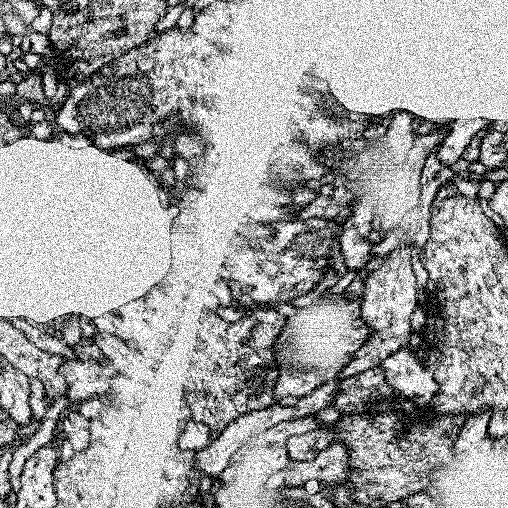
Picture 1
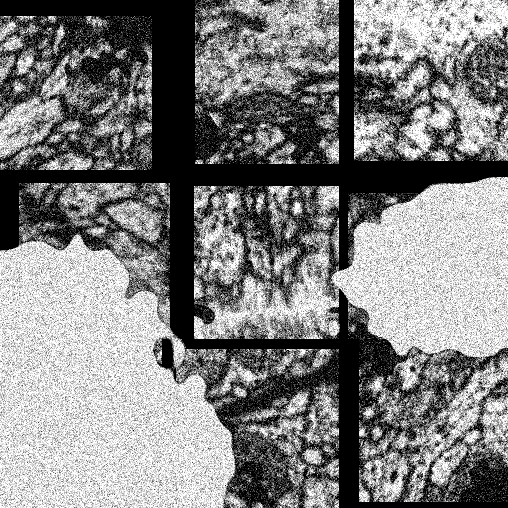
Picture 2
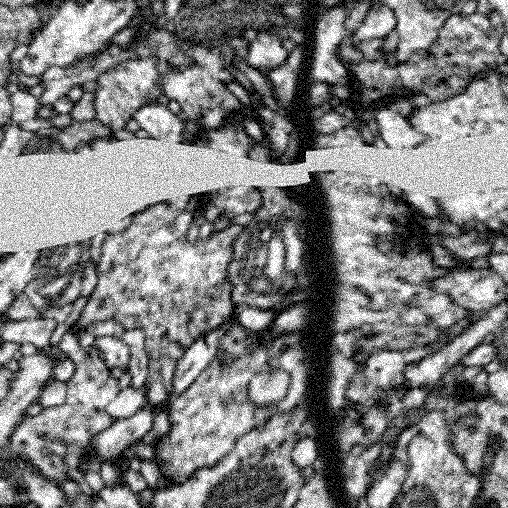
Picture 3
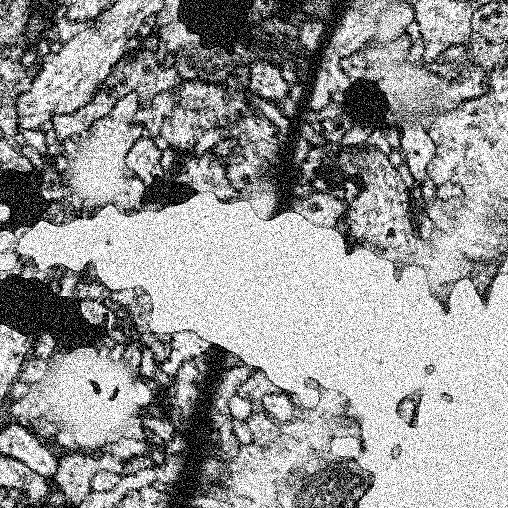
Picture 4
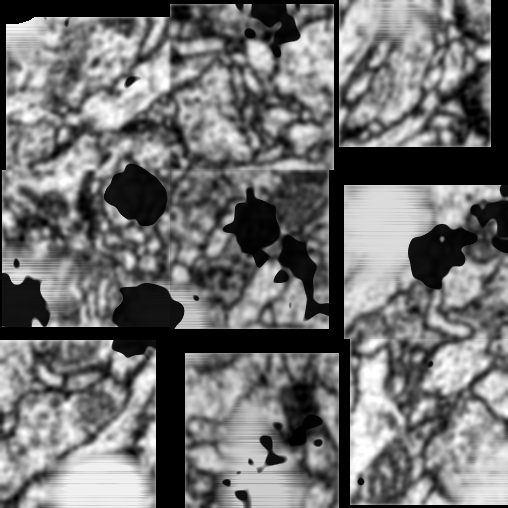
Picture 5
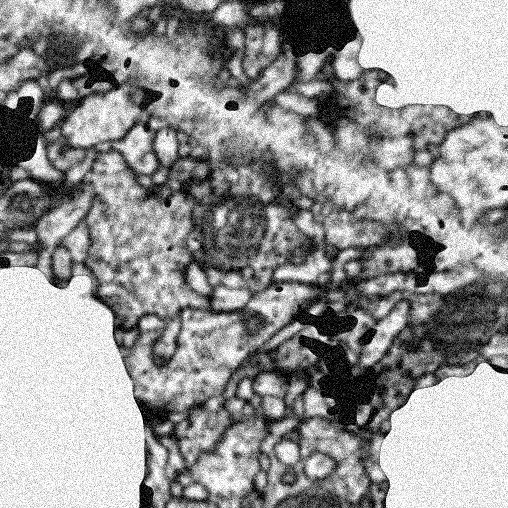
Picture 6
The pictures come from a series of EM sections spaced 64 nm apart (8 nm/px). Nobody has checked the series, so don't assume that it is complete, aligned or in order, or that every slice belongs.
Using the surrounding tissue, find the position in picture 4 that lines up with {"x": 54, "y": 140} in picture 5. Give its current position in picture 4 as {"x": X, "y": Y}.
{"x": 23, "y": 73}

